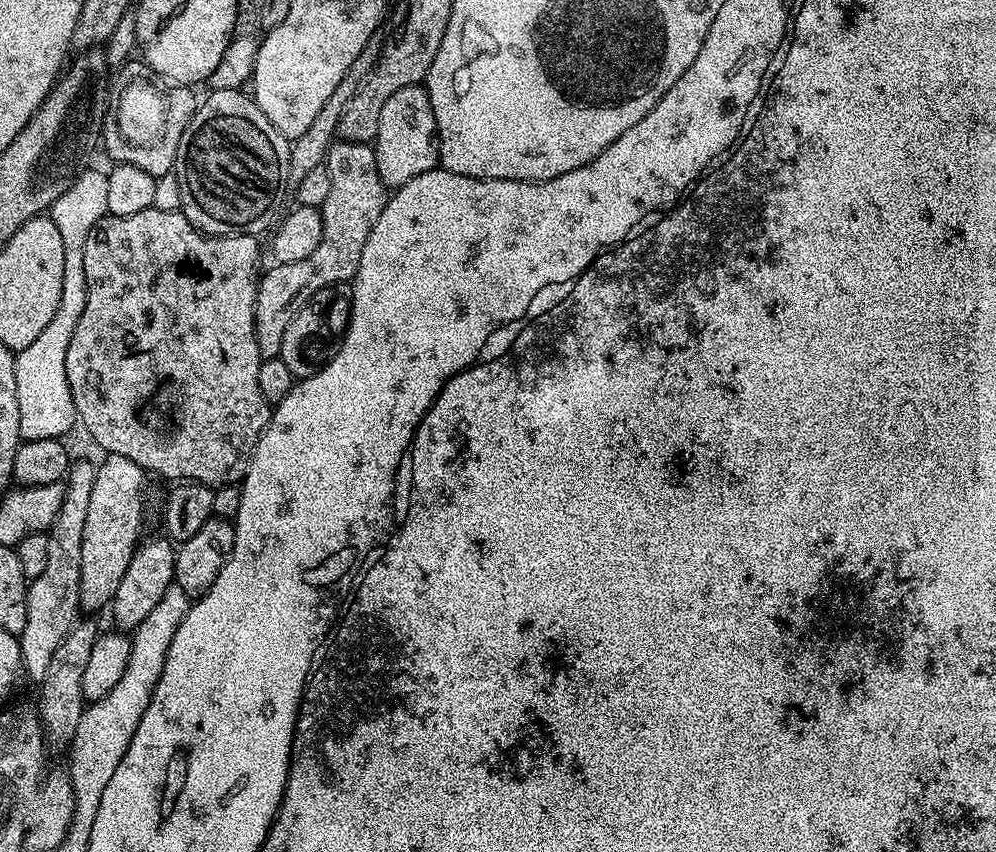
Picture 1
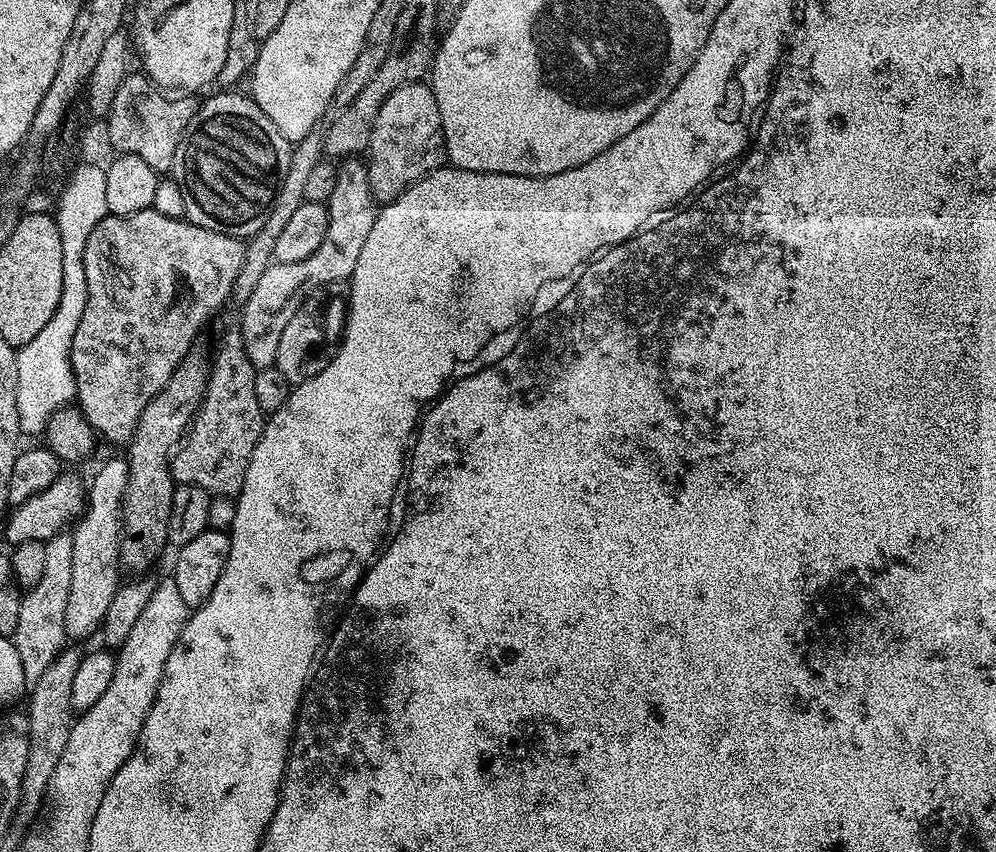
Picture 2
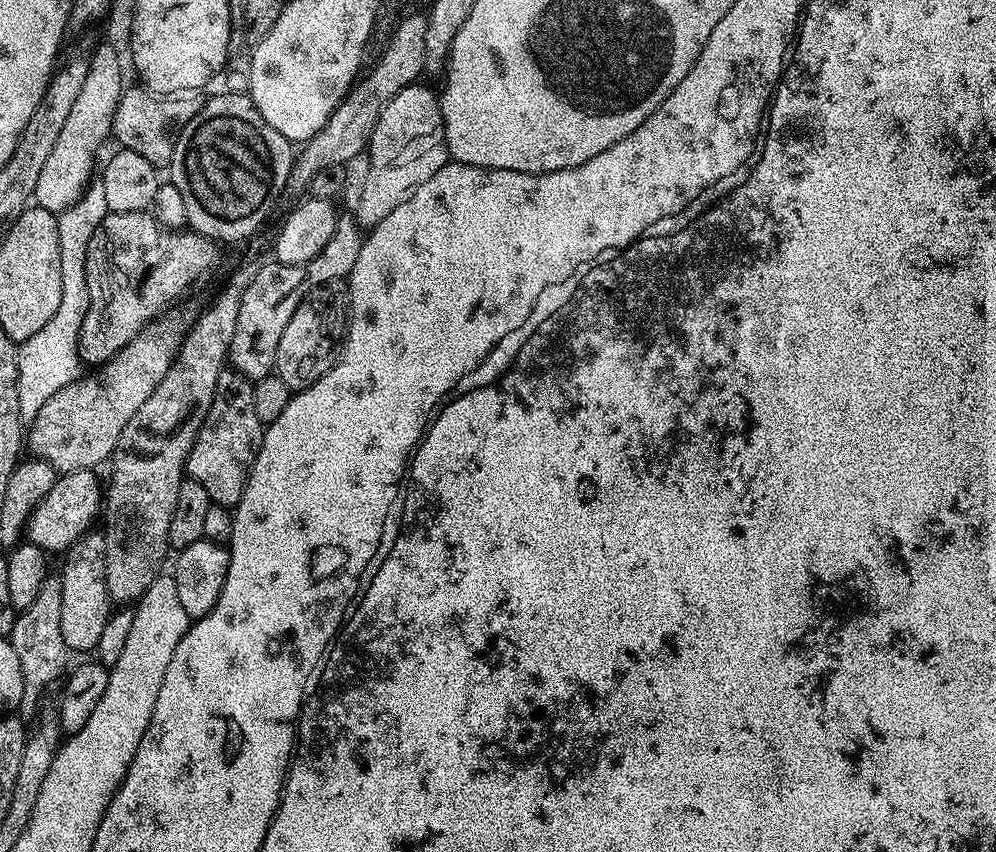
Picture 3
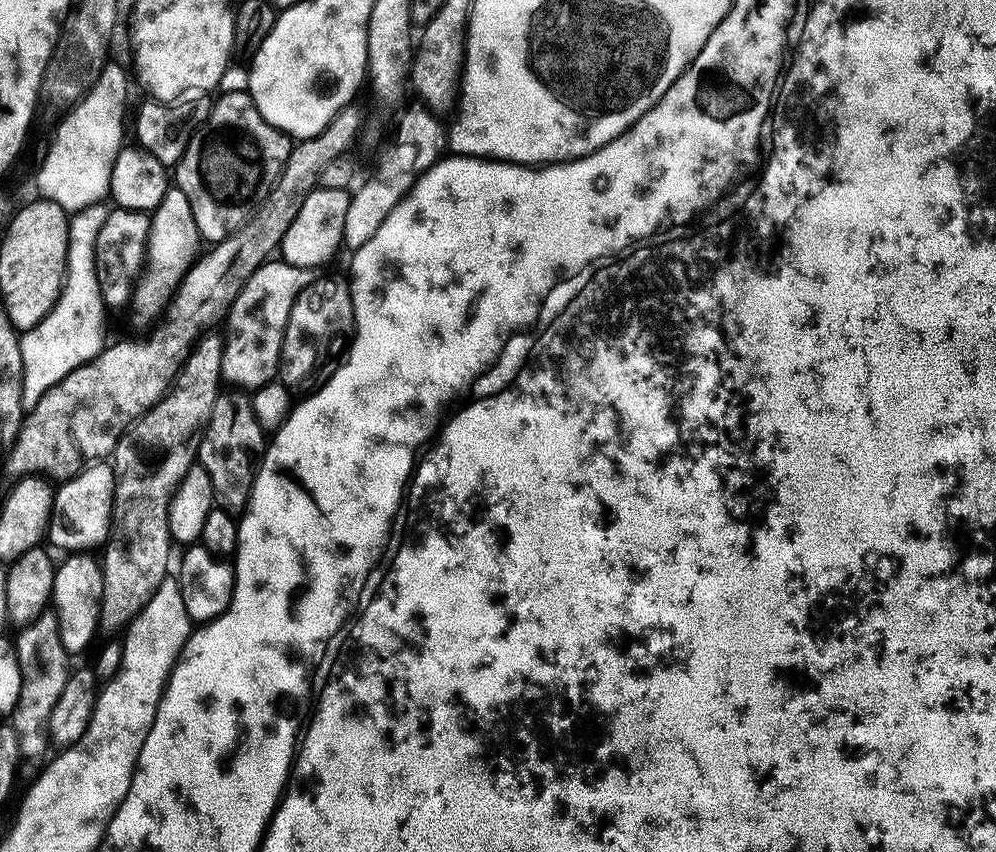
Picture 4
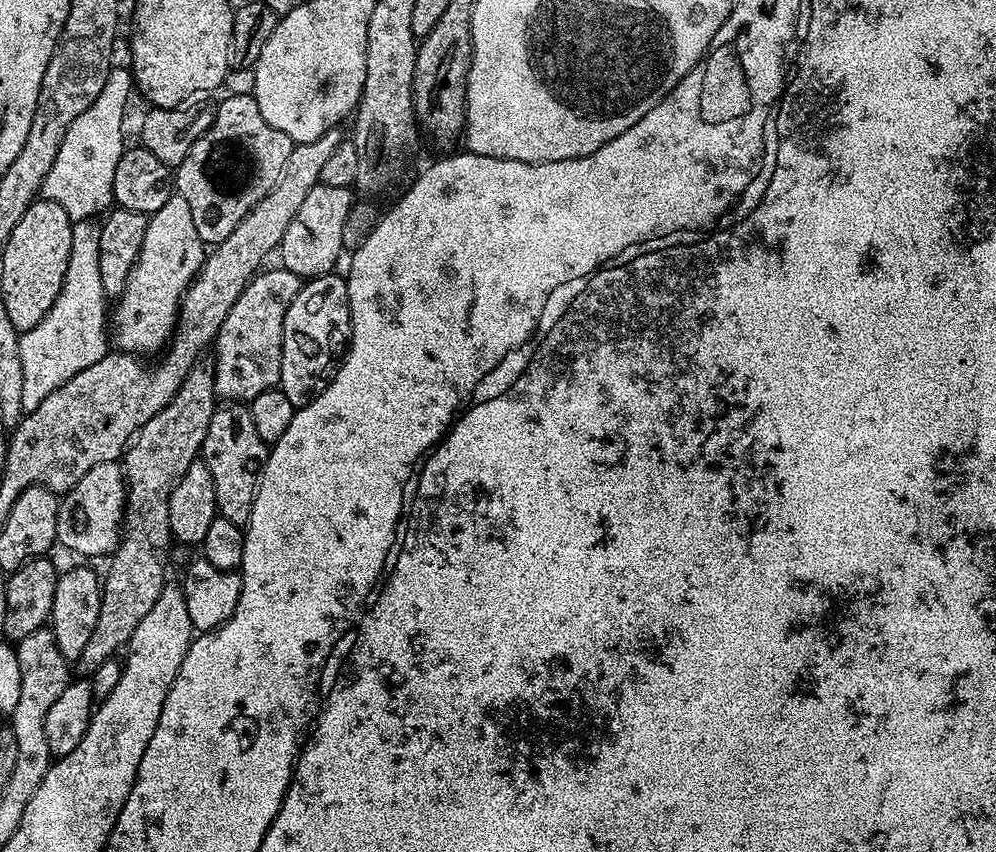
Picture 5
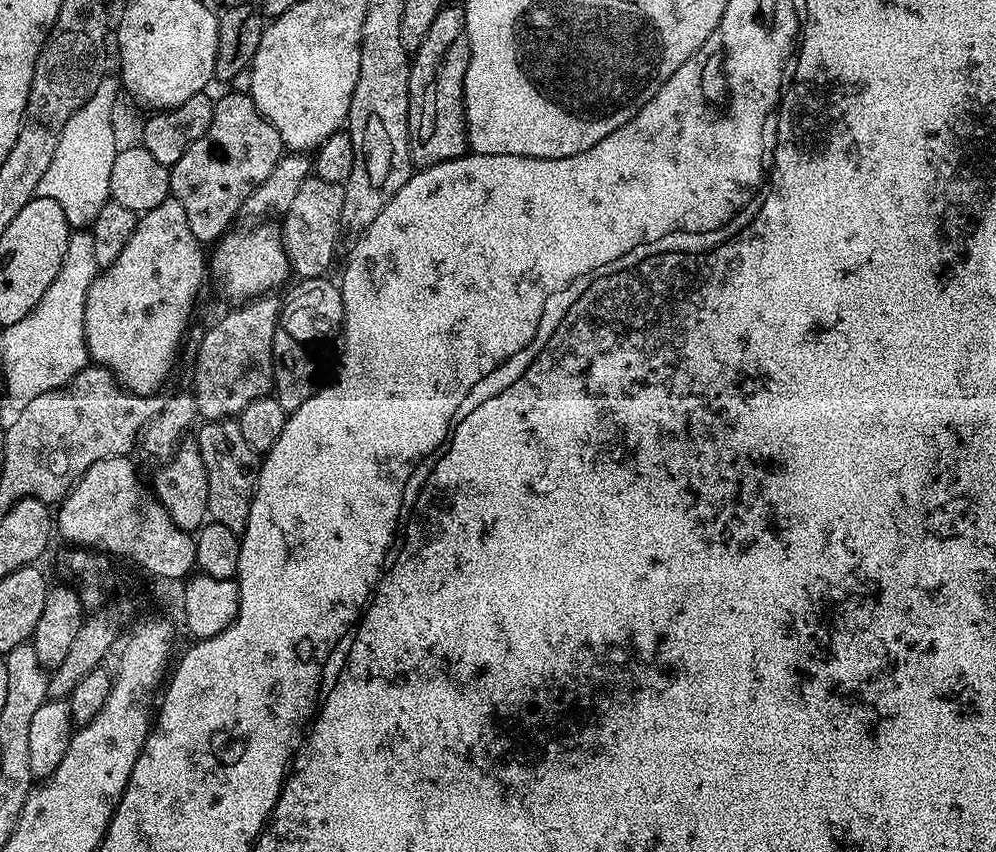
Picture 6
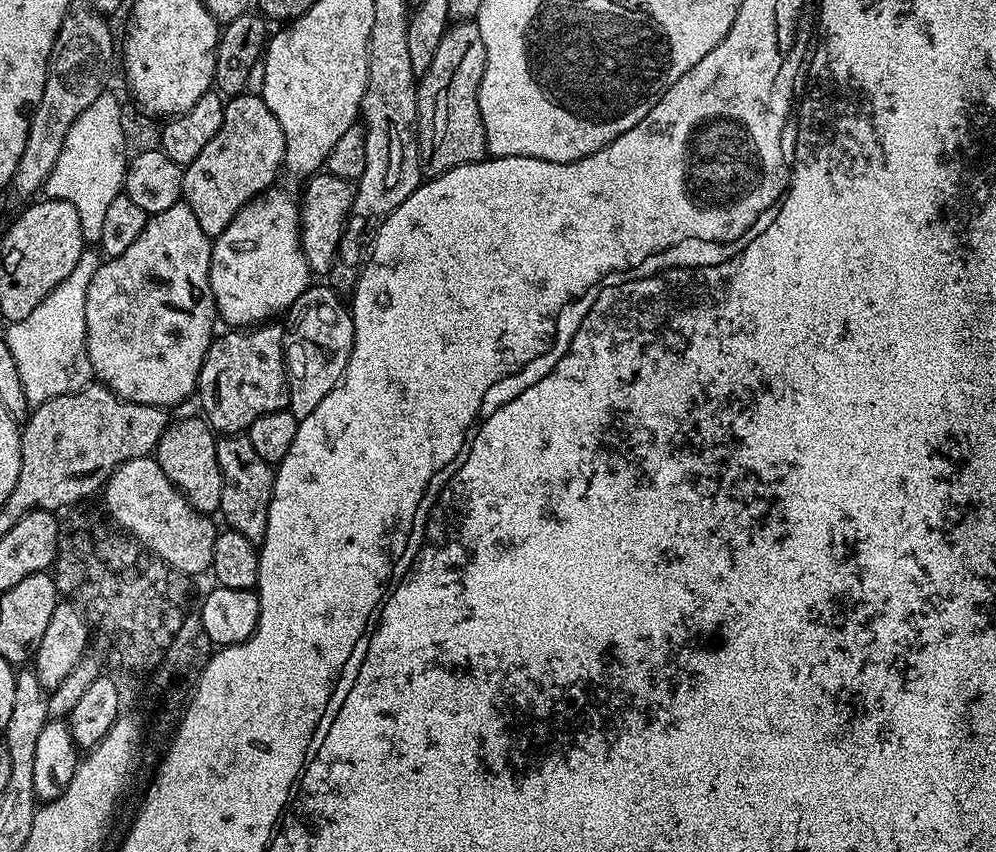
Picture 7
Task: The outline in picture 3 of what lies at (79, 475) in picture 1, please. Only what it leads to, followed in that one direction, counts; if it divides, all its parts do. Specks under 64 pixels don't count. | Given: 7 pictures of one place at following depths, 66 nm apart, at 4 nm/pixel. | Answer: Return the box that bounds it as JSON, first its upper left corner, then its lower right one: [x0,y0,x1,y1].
[10,575,70,717]

